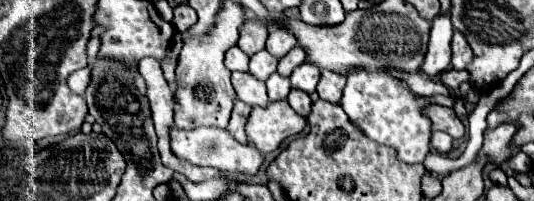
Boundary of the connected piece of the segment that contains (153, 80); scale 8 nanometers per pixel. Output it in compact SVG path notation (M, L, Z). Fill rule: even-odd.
M141 59L139 63L139 71L149 87L149 107L151 107L151 117L153 117L153 123L155 123L155 131L157 131L157 137L159 137L159 155L161 155L161 161L165 167L173 169L173 171L179 171L183 173L189 181L193 183L201 183L201 181L207 181L207 179L225 179L229 181L219 169L203 169L203 167L195 167L191 163L185 163L185 161L179 161L173 151L169 149L169 139L171 139L171 129L173 129L173 89L167 85L165 77L163 77L163 71L161 71L161 65L157 63L157 59Z

